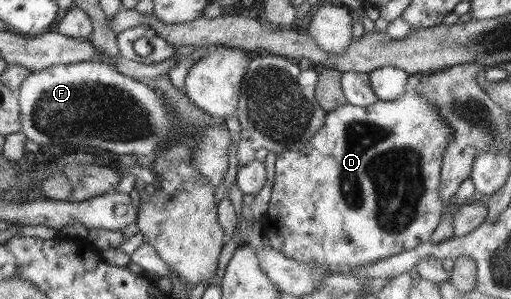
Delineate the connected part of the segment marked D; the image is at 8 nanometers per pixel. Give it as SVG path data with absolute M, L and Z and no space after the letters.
M407 91L394 100L377 100L373 105L359 107L345 104L326 113L323 127L309 139L301 149L293 149L276 154L274 184L267 210L270 223L263 223L263 235L269 239L270 247L297 262L325 266L329 270L345 272L353 266L377 262L431 240L431 234L441 221L441 209L445 205L441 199L441 168L443 155L449 147L449 139L454 139L454 129L437 114L437 106L419 91Z

